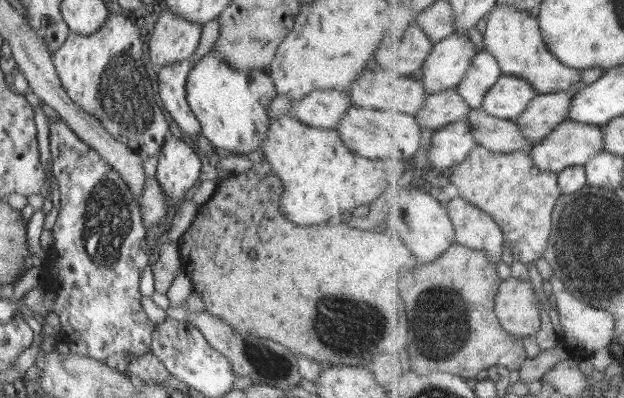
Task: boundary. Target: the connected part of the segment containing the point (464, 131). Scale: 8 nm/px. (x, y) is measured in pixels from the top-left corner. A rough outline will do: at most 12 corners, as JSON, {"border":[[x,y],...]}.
{"border":[[470,119],[430,134],[425,155],[450,173],[481,143]]}

